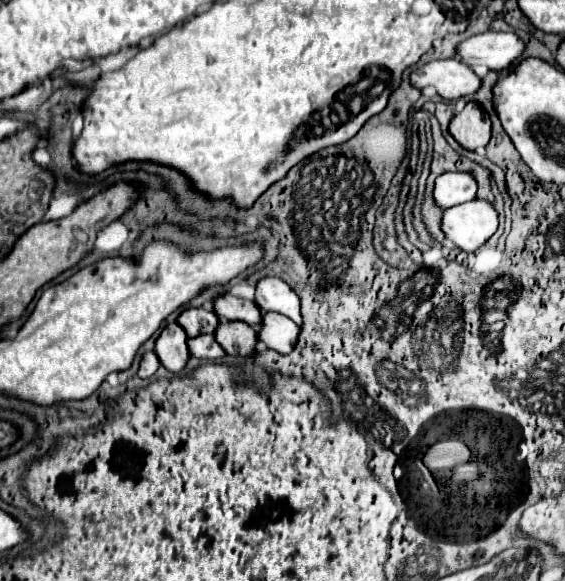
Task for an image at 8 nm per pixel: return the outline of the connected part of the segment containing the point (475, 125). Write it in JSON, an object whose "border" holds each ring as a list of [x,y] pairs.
{"border":[[[467,103],[465,109],[453,117],[449,125],[449,133],[455,137],[455,141],[469,151],[475,151],[479,147],[485,147],[491,137],[491,121],[487,113],[479,107],[479,103]]]}

